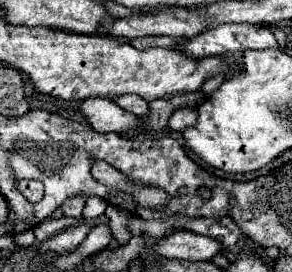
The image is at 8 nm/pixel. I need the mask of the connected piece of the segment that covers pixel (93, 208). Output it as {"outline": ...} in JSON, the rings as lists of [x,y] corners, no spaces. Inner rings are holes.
{"outline":[[[89,198],[87,202],[85,202],[85,210],[83,210],[83,218],[85,220],[91,220],[91,218],[97,218],[97,216],[101,216],[103,212],[105,212],[105,208],[107,208],[107,202],[105,200],[101,200],[101,198]]]}

